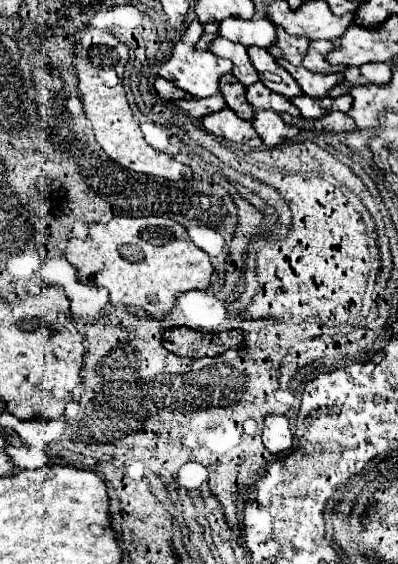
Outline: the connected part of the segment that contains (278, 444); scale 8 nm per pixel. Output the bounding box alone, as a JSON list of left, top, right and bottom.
[262,415,292,455]

